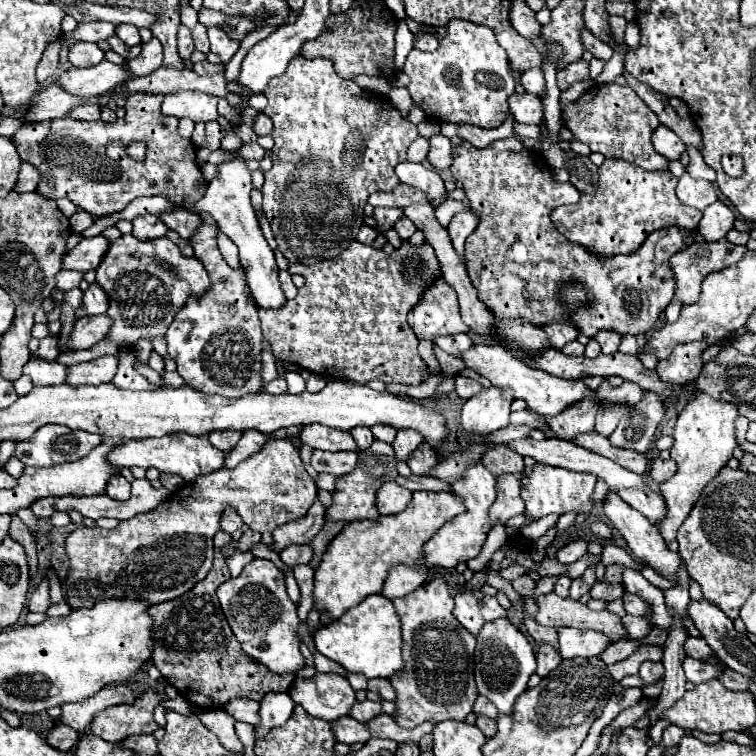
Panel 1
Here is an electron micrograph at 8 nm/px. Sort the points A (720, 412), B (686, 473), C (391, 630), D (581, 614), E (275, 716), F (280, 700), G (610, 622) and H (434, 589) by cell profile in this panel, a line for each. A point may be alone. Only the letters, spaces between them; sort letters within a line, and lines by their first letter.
A B
C
D G
E F
H

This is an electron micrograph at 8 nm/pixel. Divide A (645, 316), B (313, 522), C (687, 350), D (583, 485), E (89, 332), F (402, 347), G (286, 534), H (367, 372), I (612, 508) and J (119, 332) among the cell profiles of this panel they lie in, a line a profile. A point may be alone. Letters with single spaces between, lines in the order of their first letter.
A
B G
C
D
E
F H
I
J

